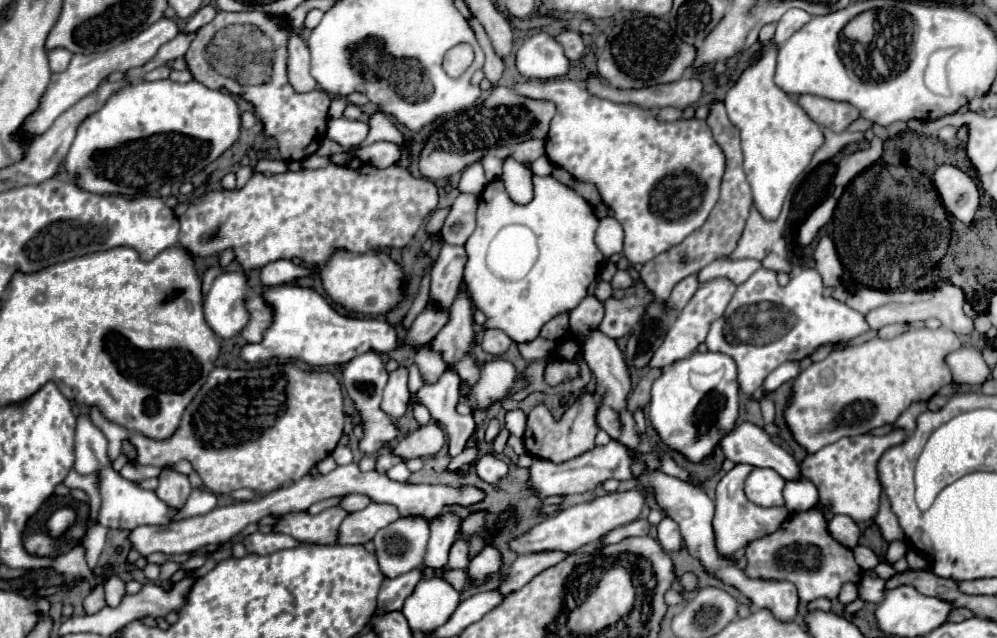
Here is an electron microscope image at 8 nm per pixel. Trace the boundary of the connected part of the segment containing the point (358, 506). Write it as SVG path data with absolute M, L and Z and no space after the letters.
M350 494L340 502L340 506L344 506L344 510L348 510L348 512L356 512L356 510L364 510L370 502L372 500L364 494Z

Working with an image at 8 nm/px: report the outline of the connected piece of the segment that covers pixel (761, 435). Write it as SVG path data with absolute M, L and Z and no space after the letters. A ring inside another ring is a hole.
M742 422L734 426L720 440L724 456L732 462L746 462L758 468L774 468L784 480L794 480L800 476L800 468L794 458L776 446L764 428L752 422Z

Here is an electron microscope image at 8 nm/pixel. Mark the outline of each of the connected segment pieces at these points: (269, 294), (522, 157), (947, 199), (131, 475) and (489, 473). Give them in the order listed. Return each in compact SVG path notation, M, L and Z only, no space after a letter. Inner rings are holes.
M294 284L270 286L266 288L264 298L274 308L274 322L266 330L260 344L246 344L242 348L242 358L250 364L268 358L300 358L310 366L328 366L348 362L370 350L378 354L390 354L400 346L396 328L386 320L342 316L312 288L300 288Z
M532 138L532 140L526 140L526 142L520 142L512 154L514 160L518 162L534 162L538 156L544 154L544 146L542 146L542 140L540 138Z
M940 166L934 172L934 184L946 210L964 224L970 224L978 208L978 188L974 180L956 166Z
M126 464L120 470L120 476L126 478L126 480L132 480L132 482L138 482L138 480L144 480L144 478L158 478L160 472L162 470L156 468L156 466L132 466L132 464Z
M494 452L484 454L478 462L476 462L476 474L482 481L498 481L508 476L508 464L502 462Z

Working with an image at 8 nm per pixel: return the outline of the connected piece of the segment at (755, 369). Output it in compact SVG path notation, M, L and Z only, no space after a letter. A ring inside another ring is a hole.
M760 268L738 286L722 318L708 332L706 344L712 352L722 352L738 364L738 384L744 394L754 394L764 378L782 362L802 360L818 346L842 342L868 332L864 314L846 304L822 296L822 278L814 268L796 272L788 286L778 286L772 270Z

